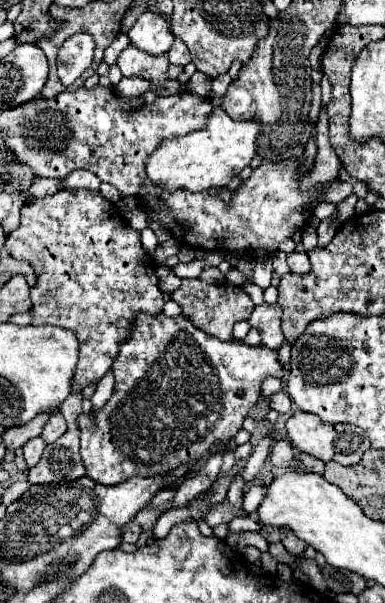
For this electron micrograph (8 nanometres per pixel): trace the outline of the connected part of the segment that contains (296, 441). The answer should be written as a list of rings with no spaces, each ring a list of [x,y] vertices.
[[[295,412],[287,420],[287,436],[293,446],[297,446],[301,452],[307,452],[323,462],[337,462],[341,466],[353,466],[361,460],[361,456],[369,450],[369,440],[365,432],[359,426],[353,424],[325,424],[315,414],[307,412]]]

